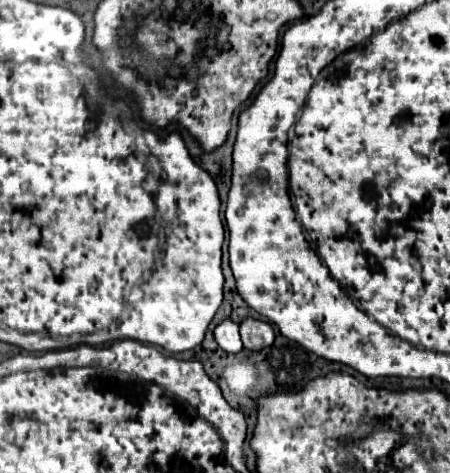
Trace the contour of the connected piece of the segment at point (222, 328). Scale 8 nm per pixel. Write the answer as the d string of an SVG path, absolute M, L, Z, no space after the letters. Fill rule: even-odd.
M224 320L216 326L214 330L214 338L218 342L218 346L228 352L228 354L238 354L242 350L242 342L240 342L240 334L238 334L238 324L232 320Z

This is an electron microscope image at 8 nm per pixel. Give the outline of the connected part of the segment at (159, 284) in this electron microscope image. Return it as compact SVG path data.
M154 132L146 138L146 142L150 152L162 160L164 178L176 180L180 194L178 218L172 222L168 232L164 266L160 266L158 272L154 272L152 282L144 286L146 300L134 306L128 324L124 322L118 328L112 326L112 332L108 332L108 342L132 338L178 354L196 348L204 340L208 324L224 299L221 268L224 228L220 220L220 194L216 180L192 160L184 140L178 134L170 134L162 140Z

